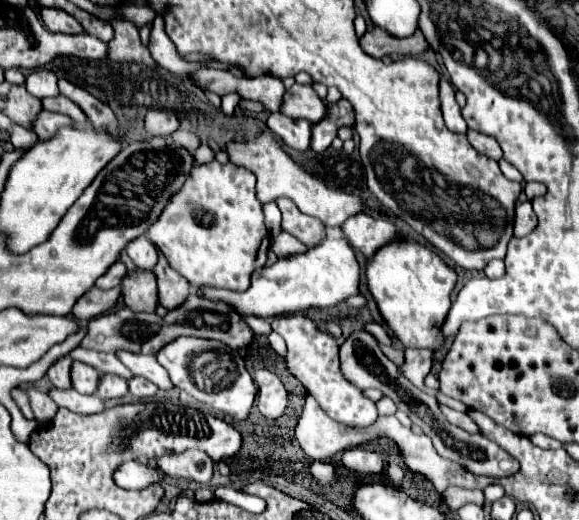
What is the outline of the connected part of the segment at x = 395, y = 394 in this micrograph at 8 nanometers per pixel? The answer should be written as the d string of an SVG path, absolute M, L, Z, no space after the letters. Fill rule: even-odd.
M353 331L345 343L339 349L339 357L341 357L341 371L343 375L357 385L359 389L369 389L375 387L379 391L383 391L383 395L391 397L397 405L397 409L405 411L409 415L409 419L413 423L417 423L425 435L431 437L437 453L449 461L455 461L459 465L463 465L469 473L475 475L487 475L487 477L507 477L519 471L519 463L505 451L501 449L497 443L489 441L483 435L469 435L467 431L451 425L443 413L439 411L439 403L435 397L423 393L419 387L415 387L411 381L407 381L407 377L403 377L399 373L399 365L395 365L379 347L377 339L367 333L367 331Z

